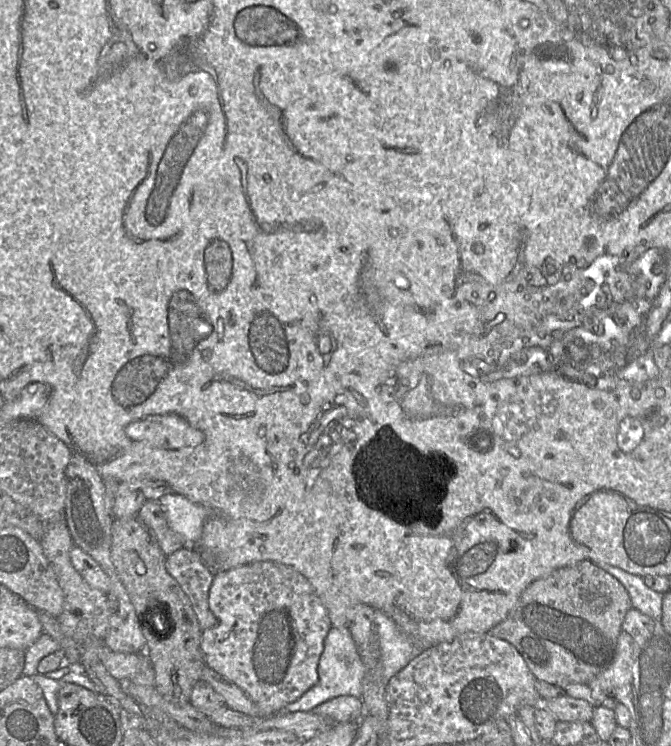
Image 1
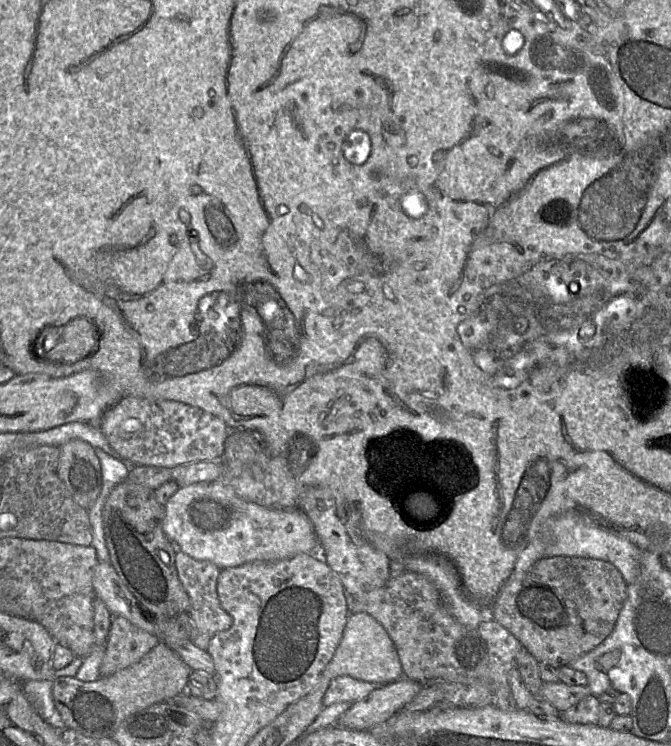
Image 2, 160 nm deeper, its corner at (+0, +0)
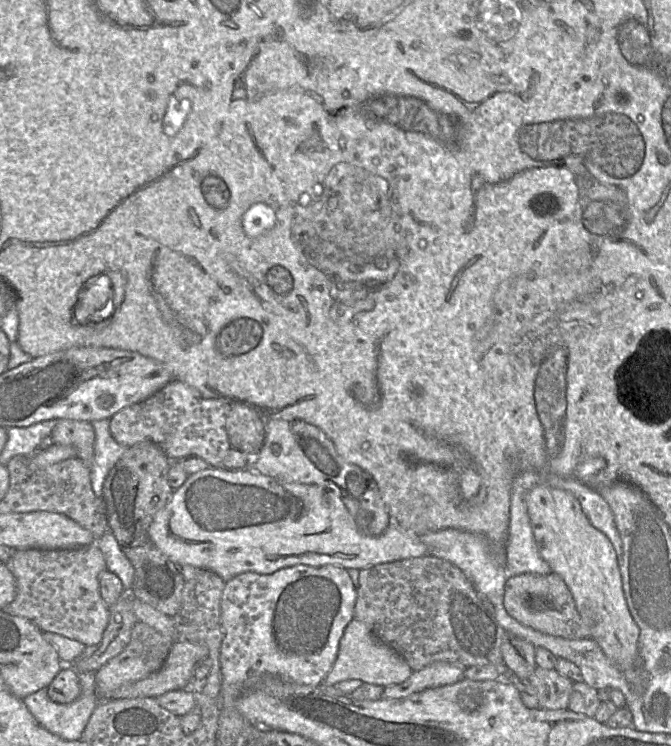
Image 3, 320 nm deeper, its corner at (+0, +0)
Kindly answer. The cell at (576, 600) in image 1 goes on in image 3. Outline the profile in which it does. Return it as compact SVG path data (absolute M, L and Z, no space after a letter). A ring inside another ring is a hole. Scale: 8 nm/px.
M554 572L546 575L525 573L509 576L504 587L503 602L511 617L542 633L565 639L591 637L591 631L579 614L568 586Z

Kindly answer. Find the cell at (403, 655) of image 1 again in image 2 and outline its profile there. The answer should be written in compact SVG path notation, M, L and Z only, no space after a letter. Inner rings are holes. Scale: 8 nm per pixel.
M338 676L331 681L322 703L324 707L338 702L354 703L382 686L378 683L366 682L350 676Z

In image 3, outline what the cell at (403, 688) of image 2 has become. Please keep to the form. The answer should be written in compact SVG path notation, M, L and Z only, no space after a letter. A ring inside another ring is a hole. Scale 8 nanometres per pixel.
M445 661L433 662L419 670L412 671L403 682L385 686L381 698L402 698L425 689L454 683L463 677L466 668L463 665Z

